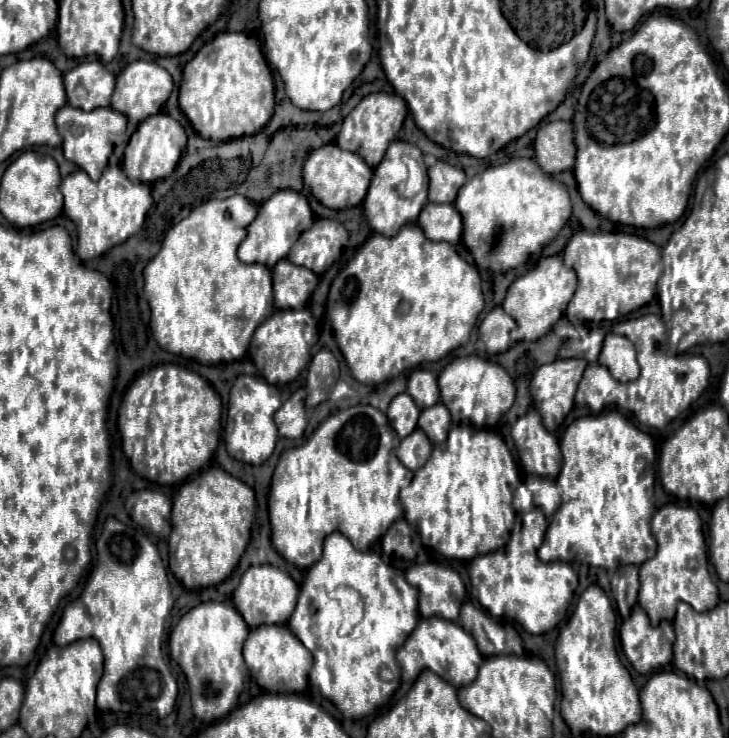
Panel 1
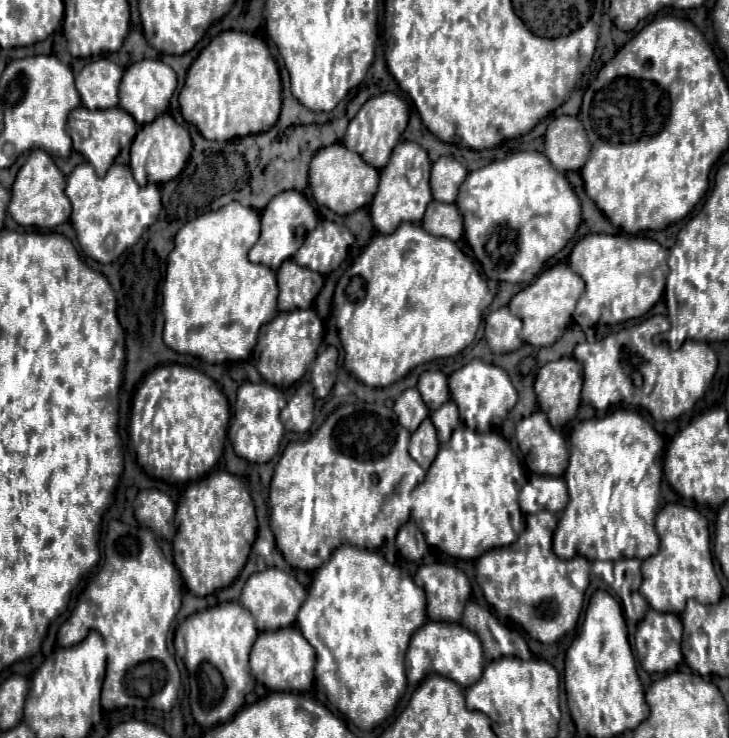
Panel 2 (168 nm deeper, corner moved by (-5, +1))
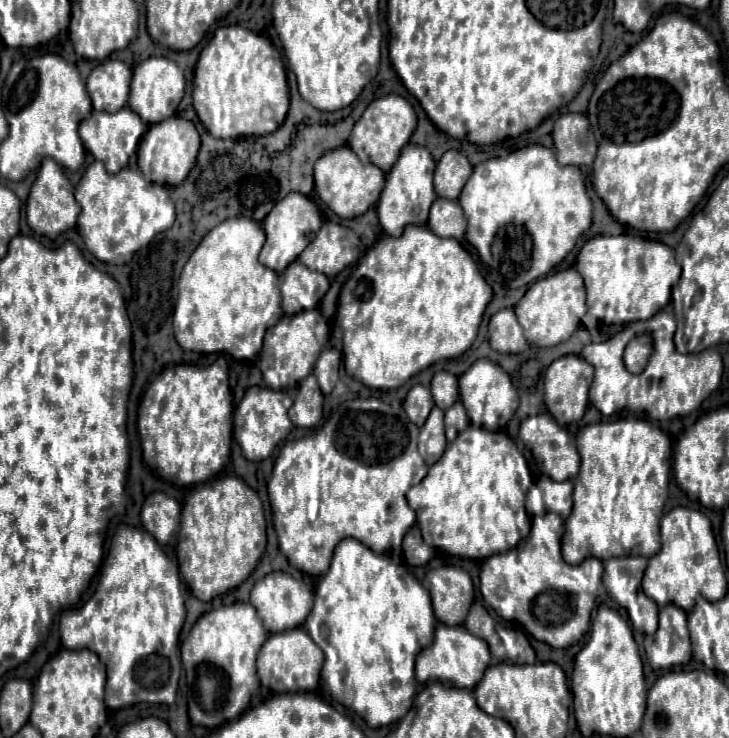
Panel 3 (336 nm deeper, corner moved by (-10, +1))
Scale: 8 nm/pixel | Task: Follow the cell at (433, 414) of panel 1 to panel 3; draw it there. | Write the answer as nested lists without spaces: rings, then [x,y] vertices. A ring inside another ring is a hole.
[[[457,400],[455,406],[451,406],[449,410],[445,410],[444,414],[445,435],[448,442],[452,442],[458,435],[469,426],[469,418],[467,412],[463,408],[463,404]]]

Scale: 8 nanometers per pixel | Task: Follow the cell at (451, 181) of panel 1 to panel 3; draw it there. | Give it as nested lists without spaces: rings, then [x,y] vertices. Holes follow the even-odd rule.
[[[447,150],[435,168],[437,196],[455,200],[459,196],[459,190],[463,188],[463,182],[467,182],[467,178],[471,176],[471,170],[473,170],[473,166],[461,152]]]

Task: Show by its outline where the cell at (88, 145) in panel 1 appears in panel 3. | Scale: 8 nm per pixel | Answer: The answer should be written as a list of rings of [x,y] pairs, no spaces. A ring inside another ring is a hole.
[[[129,106],[121,108],[115,114],[109,114],[109,112],[93,112],[79,126],[79,136],[83,140],[83,146],[97,160],[101,160],[105,164],[107,172],[111,172],[111,174],[117,174],[119,170],[127,165],[130,156],[137,151],[145,132],[146,125],[133,110],[129,110]]]

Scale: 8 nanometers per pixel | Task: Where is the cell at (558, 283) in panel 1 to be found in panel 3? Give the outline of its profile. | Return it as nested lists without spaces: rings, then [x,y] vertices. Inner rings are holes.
[[[573,268],[537,280],[515,306],[515,314],[525,330],[527,342],[541,348],[557,346],[565,342],[579,328],[585,310],[587,308],[583,294],[583,278],[579,278],[579,272]]]

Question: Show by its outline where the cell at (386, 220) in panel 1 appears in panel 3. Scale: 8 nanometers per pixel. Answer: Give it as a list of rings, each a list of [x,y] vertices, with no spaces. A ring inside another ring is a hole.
[[[407,144],[403,148],[399,162],[395,162],[391,172],[387,174],[385,188],[377,202],[379,222],[389,236],[401,236],[405,226],[409,224],[427,224],[429,208],[437,198],[433,188],[433,170],[435,170],[435,160],[427,152],[427,148],[417,144]]]

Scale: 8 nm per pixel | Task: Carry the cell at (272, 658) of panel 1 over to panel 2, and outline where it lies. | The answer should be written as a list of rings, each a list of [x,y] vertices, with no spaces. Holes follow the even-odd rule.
[[[280,628],[260,632],[252,652],[250,652],[250,668],[258,682],[278,692],[306,692],[312,688],[314,680],[314,662],[316,652],[308,644],[308,640],[300,634],[298,628]]]

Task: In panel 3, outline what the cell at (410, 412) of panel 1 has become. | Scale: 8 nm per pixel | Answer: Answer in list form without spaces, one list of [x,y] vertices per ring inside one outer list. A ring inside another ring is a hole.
[[[415,384],[405,402],[403,402],[403,408],[407,412],[407,416],[411,418],[411,422],[415,422],[417,426],[423,426],[431,408],[433,408],[433,398],[431,398],[431,390],[423,384]]]

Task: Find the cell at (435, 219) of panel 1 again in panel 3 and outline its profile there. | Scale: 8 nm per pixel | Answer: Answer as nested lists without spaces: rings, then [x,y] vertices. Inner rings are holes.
[[[437,198],[431,206],[429,222],[427,226],[437,234],[437,236],[449,236],[455,240],[463,240],[465,236],[465,218],[459,202],[447,200],[447,198]]]

